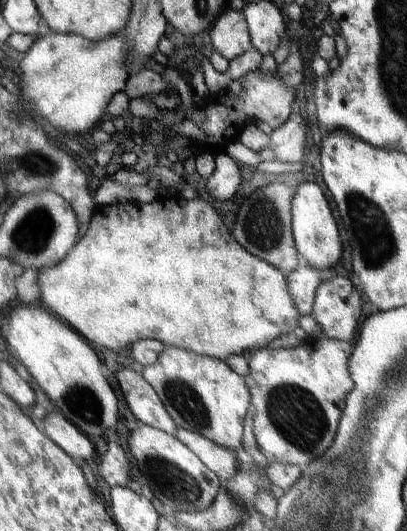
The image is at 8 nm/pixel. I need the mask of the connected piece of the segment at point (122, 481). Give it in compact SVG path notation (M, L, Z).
M115 438L109 442L109 450L99 464L99 476L111 487L126 487L130 480L129 472L131 472L129 463L125 450L117 444L117 438Z

